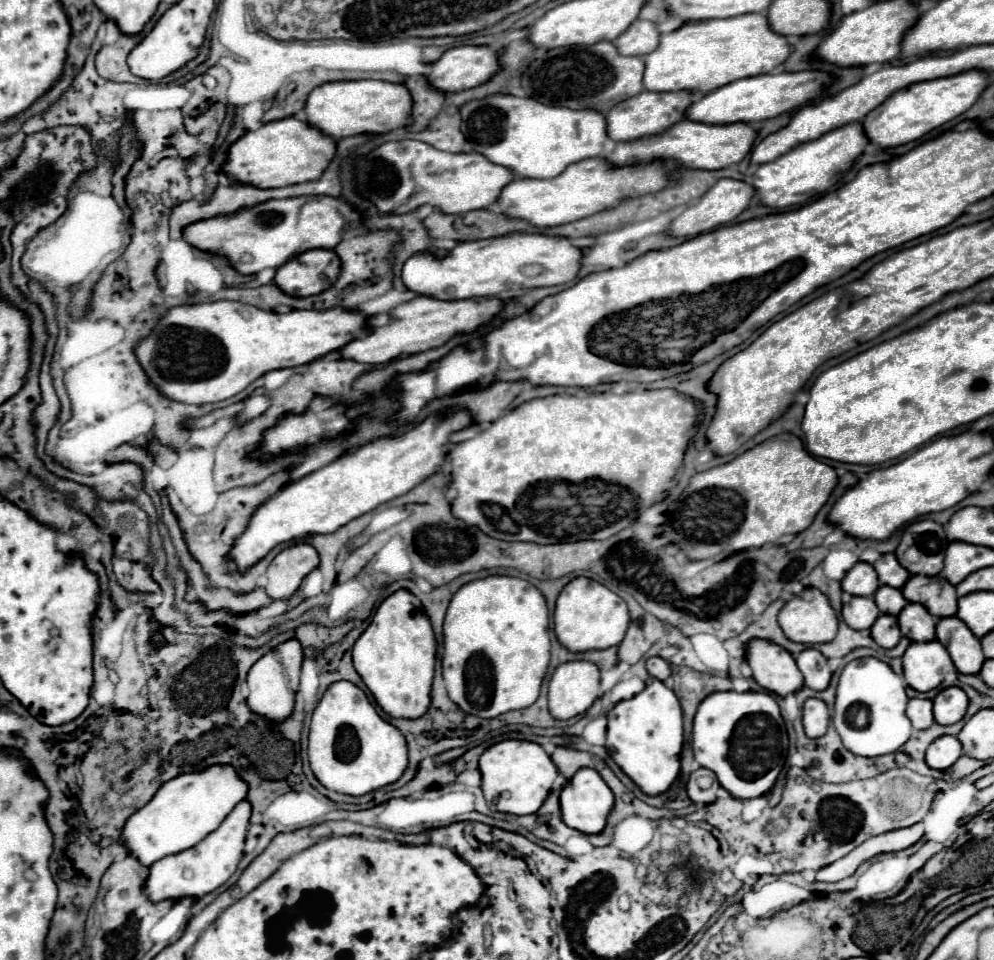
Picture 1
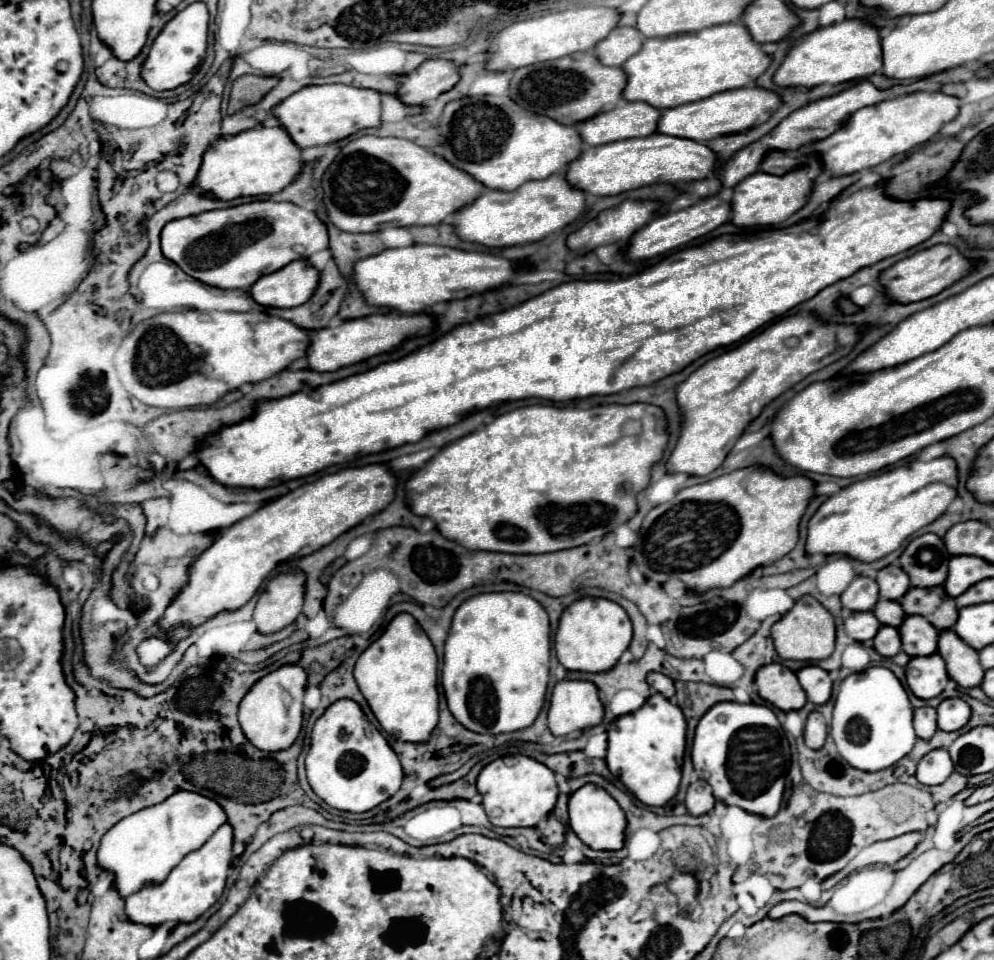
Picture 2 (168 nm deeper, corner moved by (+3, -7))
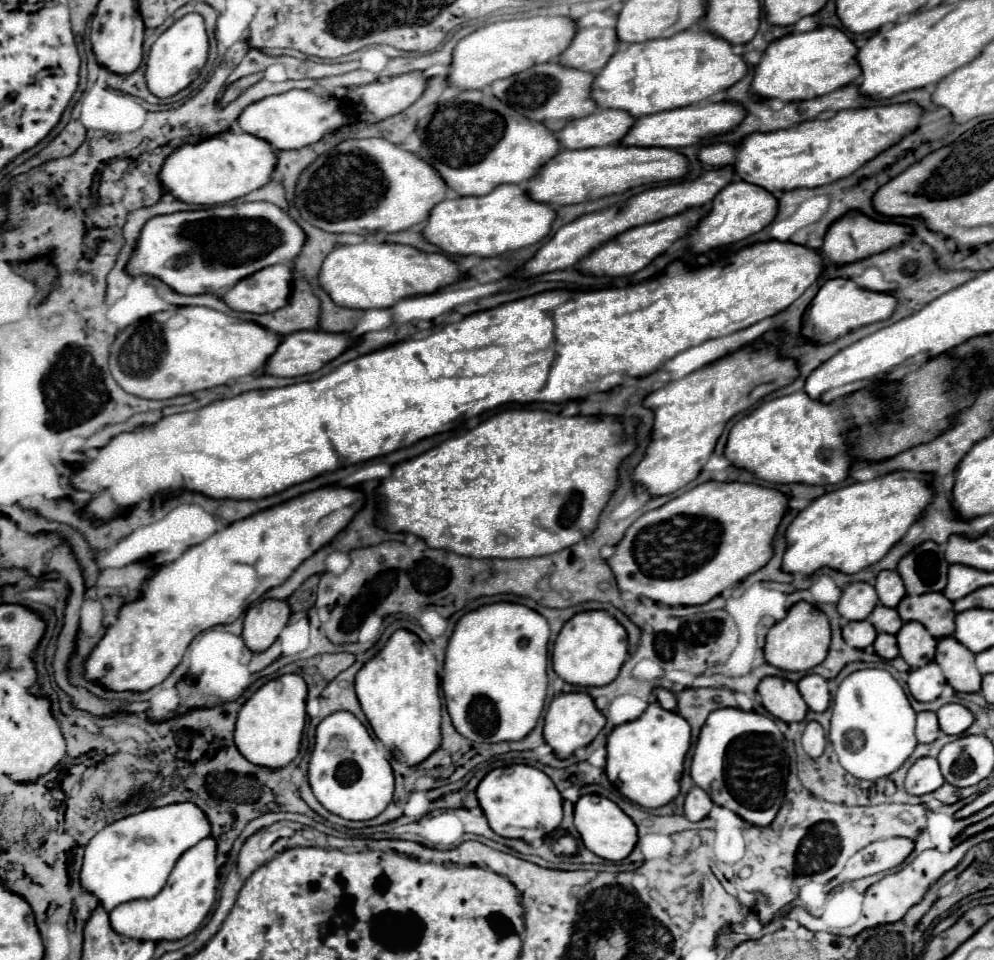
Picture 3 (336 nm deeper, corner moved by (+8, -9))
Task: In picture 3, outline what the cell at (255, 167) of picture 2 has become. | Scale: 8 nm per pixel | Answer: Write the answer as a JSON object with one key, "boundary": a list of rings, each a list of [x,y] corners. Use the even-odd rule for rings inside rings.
{"boundary":[[[234,122],[223,134],[205,138],[197,144],[183,144],[173,154],[169,154],[159,170],[159,182],[163,190],[171,192],[177,200],[185,204],[215,206],[237,200],[265,186],[271,180],[275,164],[277,156],[273,148],[265,140],[253,134],[245,134],[237,126],[237,122]]]}

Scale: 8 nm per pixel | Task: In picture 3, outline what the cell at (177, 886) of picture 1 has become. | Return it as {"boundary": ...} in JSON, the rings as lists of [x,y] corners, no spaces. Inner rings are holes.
{"boundary":[[[205,838],[193,848],[189,848],[175,864],[173,872],[165,888],[149,900],[133,900],[117,906],[109,918],[111,926],[117,934],[133,938],[133,940],[179,940],[187,934],[195,932],[199,924],[205,920],[209,910],[215,904],[217,892],[217,866],[215,866],[215,842],[213,838]]]}

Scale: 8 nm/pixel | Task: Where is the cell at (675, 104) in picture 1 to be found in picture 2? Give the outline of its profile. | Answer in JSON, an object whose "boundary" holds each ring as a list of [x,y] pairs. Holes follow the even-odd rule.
{"boundary":[[[624,100],[610,112],[600,112],[598,116],[584,120],[576,128],[586,144],[600,146],[616,140],[654,134],[658,130],[660,114],[662,112],[658,108],[650,108],[650,104],[630,104],[628,100]]]}

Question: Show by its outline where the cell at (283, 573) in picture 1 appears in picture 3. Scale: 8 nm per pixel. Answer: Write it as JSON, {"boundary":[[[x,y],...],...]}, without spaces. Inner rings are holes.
{"boundary":[[[263,600],[245,614],[243,642],[251,652],[265,652],[287,624],[291,610],[285,600]]]}

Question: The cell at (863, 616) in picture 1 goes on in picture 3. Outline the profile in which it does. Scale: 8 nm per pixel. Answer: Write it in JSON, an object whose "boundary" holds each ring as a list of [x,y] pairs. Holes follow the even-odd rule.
{"boundary":[[[861,620],[861,622],[849,622],[845,628],[843,628],[843,640],[851,646],[851,648],[867,648],[875,642],[877,638],[877,630],[873,628],[871,622],[867,620]]]}

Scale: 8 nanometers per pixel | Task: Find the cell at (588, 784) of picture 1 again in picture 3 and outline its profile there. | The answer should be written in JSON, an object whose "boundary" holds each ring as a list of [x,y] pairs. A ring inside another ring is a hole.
{"boundary":[[[587,794],[581,796],[579,802],[575,804],[575,828],[581,834],[583,844],[597,856],[611,860],[611,862],[619,862],[625,860],[635,844],[637,844],[637,826],[635,822],[611,800],[597,796],[597,794]]]}

